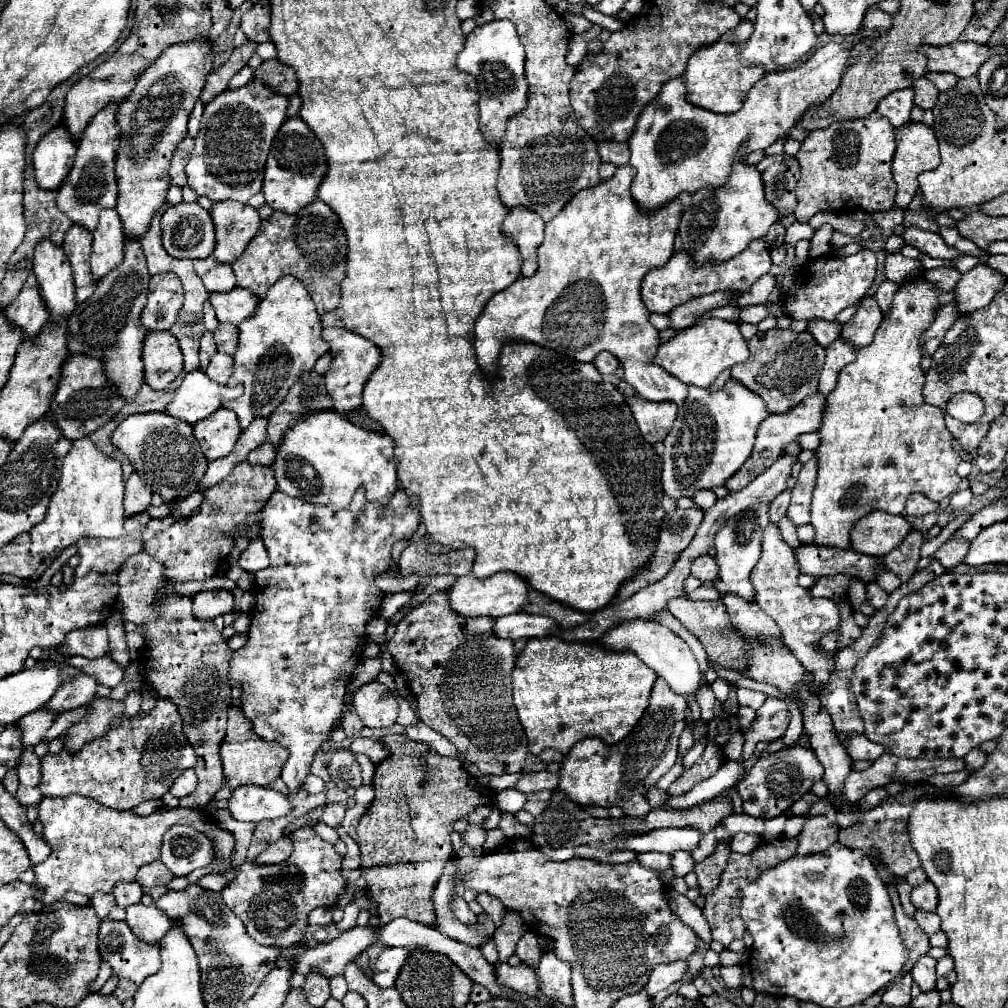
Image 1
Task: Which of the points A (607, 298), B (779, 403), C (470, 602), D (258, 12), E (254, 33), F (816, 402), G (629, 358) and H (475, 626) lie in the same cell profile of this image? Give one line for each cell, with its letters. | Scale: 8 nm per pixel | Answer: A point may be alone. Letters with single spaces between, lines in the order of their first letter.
A G
B
C
D E
F
H

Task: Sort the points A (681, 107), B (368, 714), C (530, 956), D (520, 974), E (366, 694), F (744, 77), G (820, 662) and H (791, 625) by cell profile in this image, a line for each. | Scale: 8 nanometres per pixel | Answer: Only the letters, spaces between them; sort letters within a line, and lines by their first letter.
A
B E
C
D
F
G H

